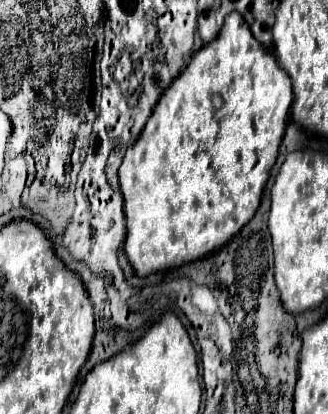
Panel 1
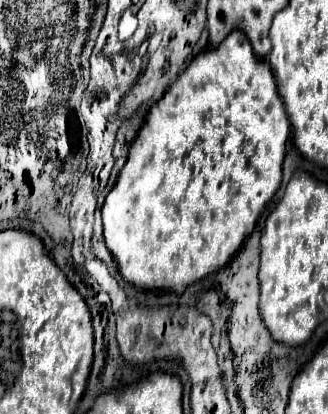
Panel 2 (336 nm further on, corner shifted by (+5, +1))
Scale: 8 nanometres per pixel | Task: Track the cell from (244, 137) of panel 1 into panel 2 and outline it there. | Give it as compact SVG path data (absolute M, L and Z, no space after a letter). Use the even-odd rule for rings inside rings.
M233 30L217 48L195 56L191 60L191 64L179 74L179 78L169 86L169 90L163 94L163 98L149 110L147 120L129 150L127 164L123 166L123 170L117 178L117 184L113 186L113 190L105 198L103 238L105 238L105 246L113 254L113 260L117 262L121 276L127 282L131 282L135 288L171 290L175 294L183 294L183 290L189 284L225 268L225 264L229 264L229 260L239 252L245 238L253 232L257 218L261 216L265 204L273 198L275 190L281 184L281 166L283 166L283 158L285 158L285 150L287 150L289 132L291 132L291 124L289 124L285 106L281 104L281 98L277 96L277 84L275 84L273 72L265 60L261 60L253 54L251 42L243 30Z

